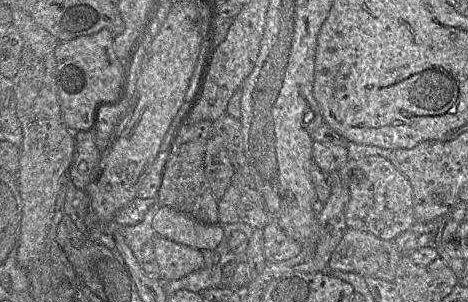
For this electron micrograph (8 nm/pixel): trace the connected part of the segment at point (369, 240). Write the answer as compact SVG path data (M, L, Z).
M347 228L331 254L328 269L330 271L353 272L362 276L371 276L393 282L401 256L402 254L393 240L383 240L371 233Z

